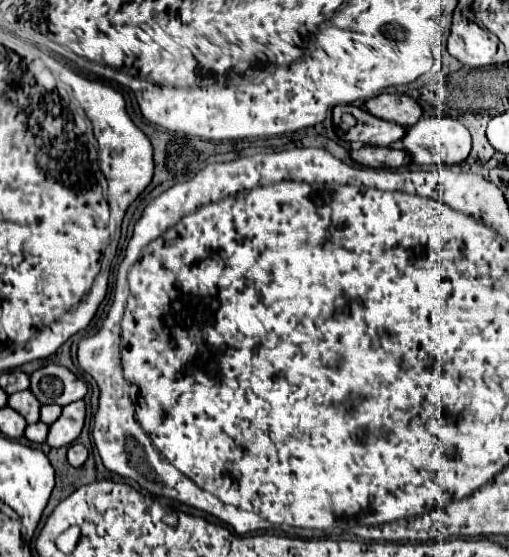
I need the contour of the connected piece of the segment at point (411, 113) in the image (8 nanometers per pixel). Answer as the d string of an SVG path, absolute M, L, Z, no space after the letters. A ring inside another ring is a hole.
M382 93L366 101L366 111L378 119L410 129L422 115L418 101L400 93Z

